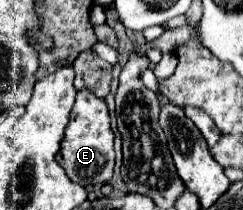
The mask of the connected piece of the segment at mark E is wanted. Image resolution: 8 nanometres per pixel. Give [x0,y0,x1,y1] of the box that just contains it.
[57,90,115,186]

